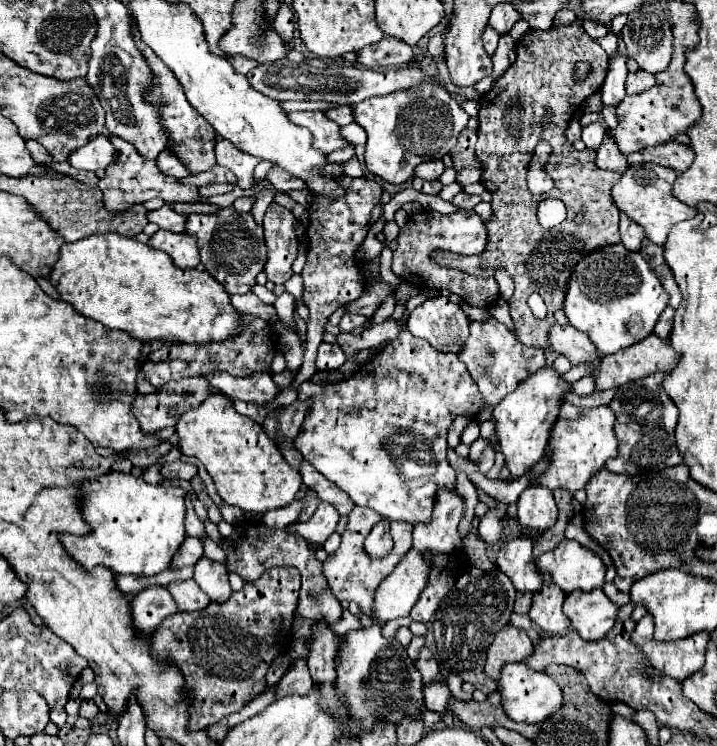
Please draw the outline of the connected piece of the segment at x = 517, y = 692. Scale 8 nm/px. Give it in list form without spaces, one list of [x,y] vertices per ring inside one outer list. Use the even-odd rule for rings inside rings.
[[[506,664],[500,670],[500,680],[498,680],[498,692],[502,696],[502,708],[506,716],[514,722],[526,722],[526,724],[538,724],[552,716],[556,710],[562,706],[562,690],[560,686],[544,672],[536,672],[528,668],[526,664]]]

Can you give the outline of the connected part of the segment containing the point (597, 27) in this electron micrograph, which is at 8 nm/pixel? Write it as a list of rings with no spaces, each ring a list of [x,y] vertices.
[[[588,18],[582,20],[582,28],[584,28],[584,32],[586,32],[590,38],[602,38],[602,36],[608,34],[608,28],[606,28],[606,26],[602,26],[602,24],[598,24],[598,22],[590,22]]]

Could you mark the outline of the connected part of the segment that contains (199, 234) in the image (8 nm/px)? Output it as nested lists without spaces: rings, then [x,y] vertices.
[[[220,208],[212,214],[190,214],[186,218],[186,234],[198,238],[198,250],[206,272],[216,278],[228,294],[248,294],[256,276],[266,264],[266,244],[262,226],[258,226],[252,214],[238,212],[236,208]]]

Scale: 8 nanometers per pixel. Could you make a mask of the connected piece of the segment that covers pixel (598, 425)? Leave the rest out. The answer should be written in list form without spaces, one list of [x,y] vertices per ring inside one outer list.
[[[568,402],[562,404],[558,422],[554,426],[552,434],[552,464],[548,470],[532,480],[532,484],[548,486],[550,490],[566,488],[570,492],[576,492],[588,484],[588,480],[604,468],[604,464],[618,454],[618,438],[614,436],[614,422],[616,416],[610,410],[610,406],[598,406],[598,408],[578,408]]]

